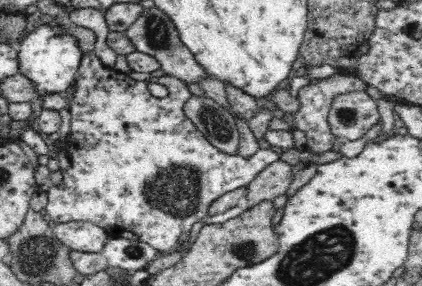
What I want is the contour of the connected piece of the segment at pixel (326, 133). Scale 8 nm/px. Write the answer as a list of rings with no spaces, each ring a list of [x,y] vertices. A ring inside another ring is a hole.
[[[335,73],[325,77],[325,79],[315,80],[306,87],[300,88],[296,95],[296,99],[299,101],[299,108],[297,111],[287,114],[287,122],[291,122],[288,129],[289,132],[293,133],[293,130],[301,130],[307,139],[307,150],[311,150],[315,154],[330,151],[332,143],[336,141],[336,138],[331,134],[331,130],[329,130],[329,122],[327,122],[333,99],[341,94],[366,90],[367,87],[358,76]]]

